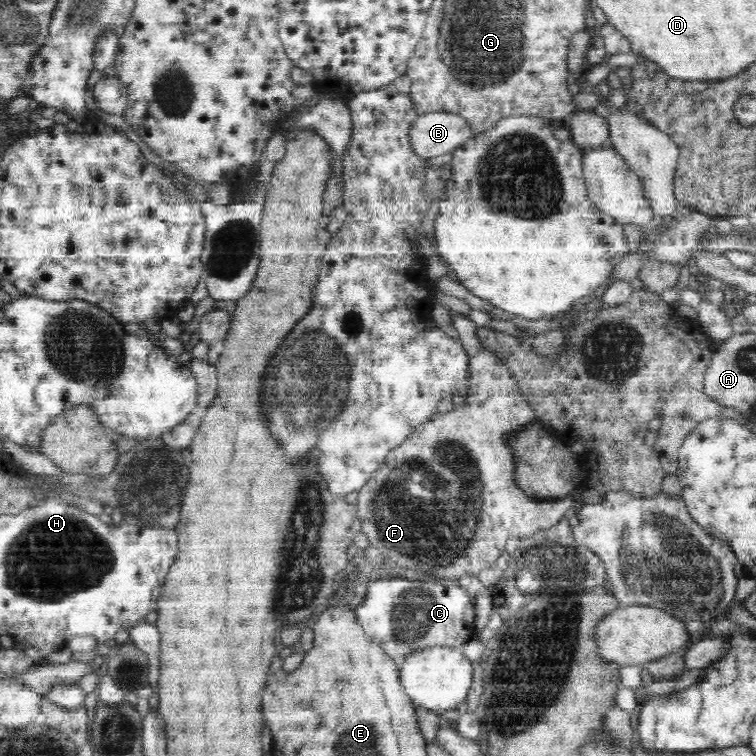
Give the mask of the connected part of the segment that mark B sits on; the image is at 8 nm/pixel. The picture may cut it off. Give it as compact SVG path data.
M438 110L418 115L409 139L416 154L428 159L452 154L475 136L464 115Z

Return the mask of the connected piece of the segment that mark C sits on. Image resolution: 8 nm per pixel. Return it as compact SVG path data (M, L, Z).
M380 578L366 584L365 597L352 613L366 635L379 644L390 658L401 661L430 647L462 647L467 640L477 636L474 606L475 600L462 586L458 586L458 582L432 580L426 586L418 580Z

